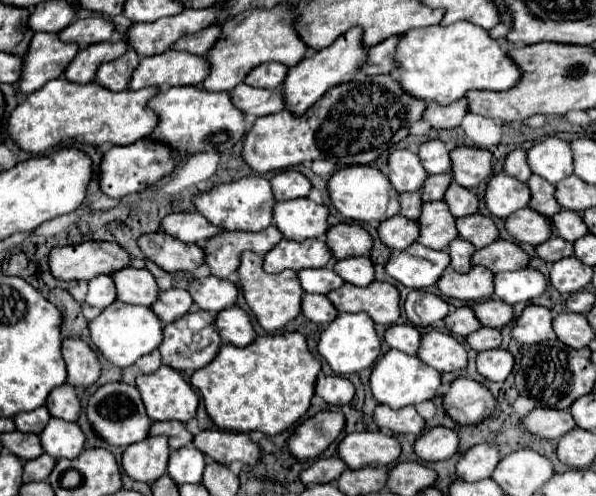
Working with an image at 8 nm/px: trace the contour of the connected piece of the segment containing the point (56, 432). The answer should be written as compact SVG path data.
M50 418L40 434L40 444L52 458L76 458L84 448L84 434L76 422Z

